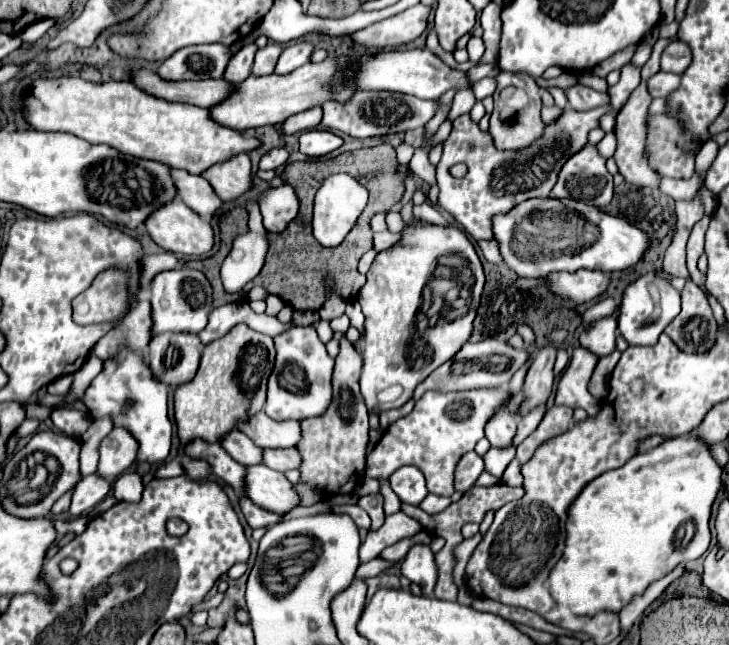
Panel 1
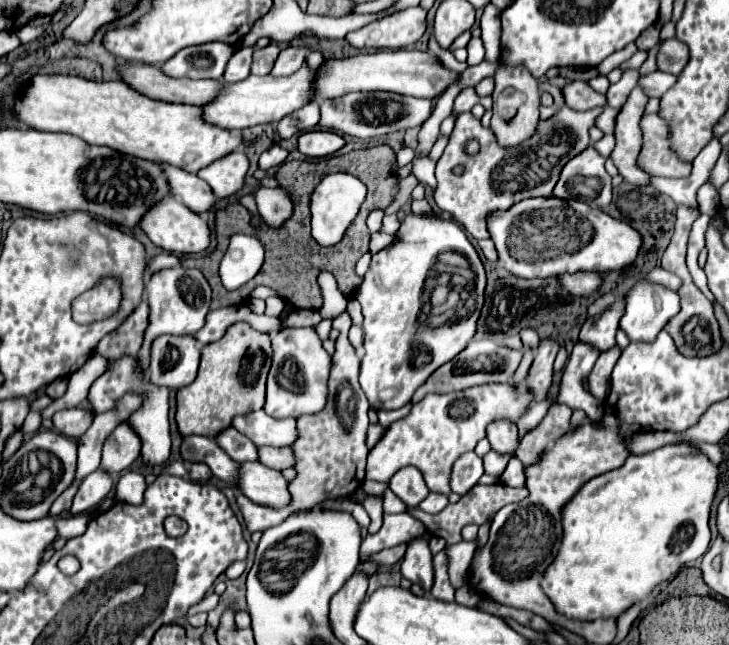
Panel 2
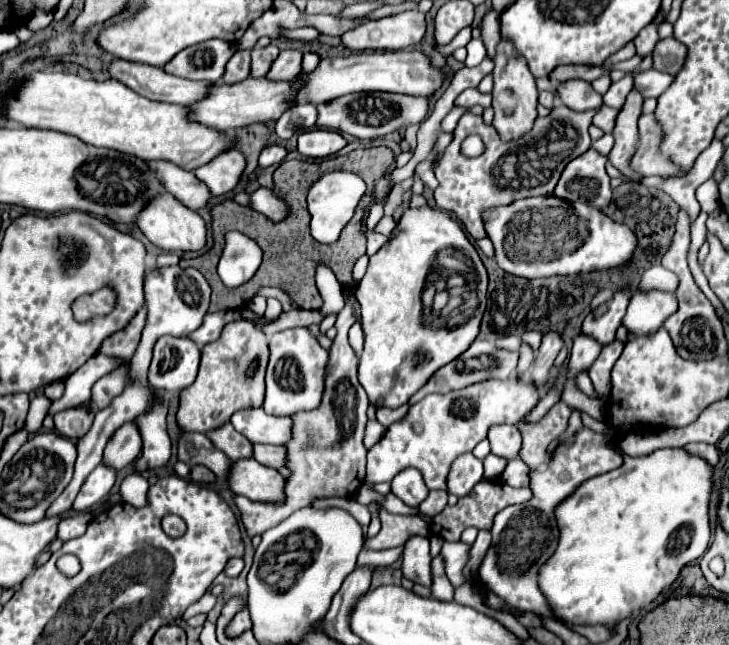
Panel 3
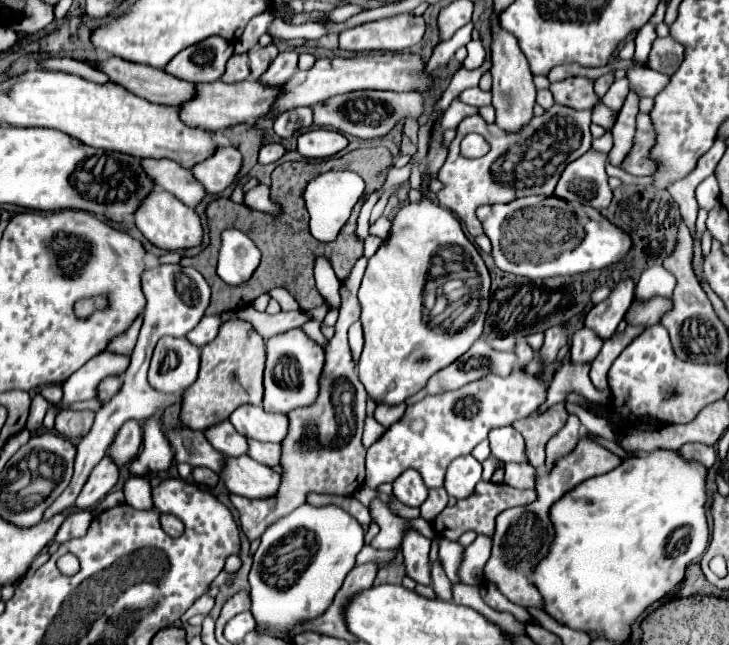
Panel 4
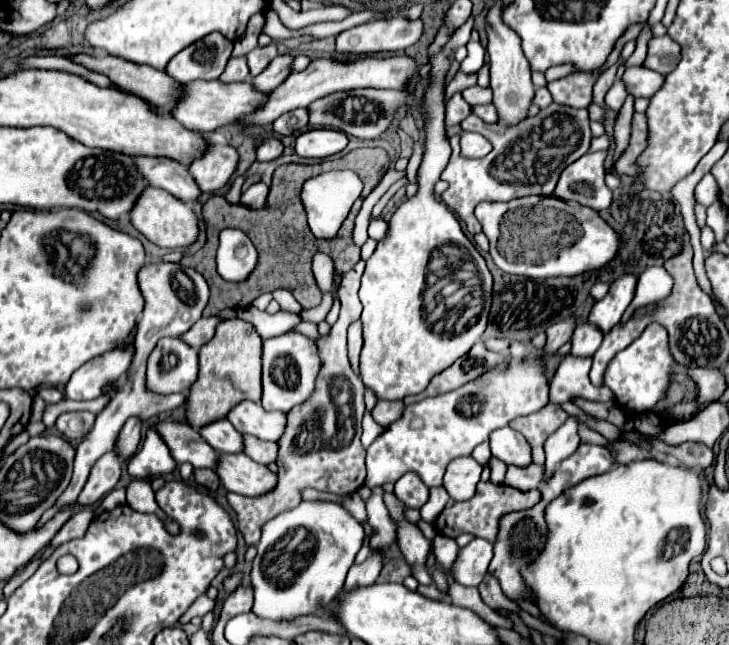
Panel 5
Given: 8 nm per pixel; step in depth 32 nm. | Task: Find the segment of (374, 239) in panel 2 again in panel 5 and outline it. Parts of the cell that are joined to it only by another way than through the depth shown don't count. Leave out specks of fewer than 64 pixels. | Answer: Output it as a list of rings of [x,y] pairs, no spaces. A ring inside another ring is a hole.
[[[366,240],[366,244],[360,248],[360,262],[342,276],[338,298],[342,302],[340,318],[330,328],[330,334],[320,336],[316,340],[316,348],[320,352],[320,374],[316,378],[316,388],[312,396],[306,400],[306,404],[298,404],[288,412],[288,422],[284,436],[280,436],[278,444],[278,482],[272,492],[266,492],[264,496],[240,496],[228,492],[228,504],[236,512],[238,518],[238,530],[244,536],[246,546],[254,546],[260,540],[260,526],[280,512],[286,512],[300,504],[300,490],[310,486],[320,492],[332,492],[332,494],[352,494],[356,492],[366,478],[366,450],[360,444],[362,434],[362,416],[364,416],[364,386],[360,378],[354,374],[350,362],[348,362],[348,350],[346,350],[346,330],[348,326],[360,318],[362,304],[358,300],[358,288],[360,288],[360,276],[364,272],[364,260],[372,256],[372,250],[378,242]]]

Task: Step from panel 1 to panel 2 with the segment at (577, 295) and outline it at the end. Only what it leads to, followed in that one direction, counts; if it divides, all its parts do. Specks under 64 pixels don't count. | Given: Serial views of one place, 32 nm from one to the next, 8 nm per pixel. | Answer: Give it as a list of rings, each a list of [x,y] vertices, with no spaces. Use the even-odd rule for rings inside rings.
[[[576,272],[576,274],[564,274],[558,276],[564,288],[572,294],[592,294],[600,286],[600,274],[596,272]]]

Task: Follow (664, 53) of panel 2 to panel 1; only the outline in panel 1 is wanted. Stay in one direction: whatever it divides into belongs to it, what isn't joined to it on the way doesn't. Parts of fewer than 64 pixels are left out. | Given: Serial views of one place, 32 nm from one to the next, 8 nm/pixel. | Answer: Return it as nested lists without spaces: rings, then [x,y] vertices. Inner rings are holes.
[[[674,40],[664,48],[664,52],[660,56],[660,70],[680,74],[688,68],[690,62],[692,62],[692,54],[690,54],[688,44],[684,44],[680,40]]]

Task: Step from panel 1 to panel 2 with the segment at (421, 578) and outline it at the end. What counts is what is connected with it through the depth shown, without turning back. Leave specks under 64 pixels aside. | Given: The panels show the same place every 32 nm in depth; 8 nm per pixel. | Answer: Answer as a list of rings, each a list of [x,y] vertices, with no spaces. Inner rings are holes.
[[[412,538],[408,542],[402,560],[402,576],[414,584],[420,584],[430,594],[430,588],[434,584],[434,568],[432,568],[432,554],[428,548],[428,540]]]

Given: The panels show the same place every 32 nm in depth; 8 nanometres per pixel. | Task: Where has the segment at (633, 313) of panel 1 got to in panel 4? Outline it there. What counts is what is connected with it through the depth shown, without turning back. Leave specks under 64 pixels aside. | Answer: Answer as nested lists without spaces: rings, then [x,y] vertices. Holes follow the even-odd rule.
[[[652,298],[650,302],[642,302],[642,304],[632,304],[630,310],[628,310],[628,324],[634,324],[634,326],[652,326],[652,324],[658,324],[660,322],[660,316],[672,308],[672,302],[668,298]]]

